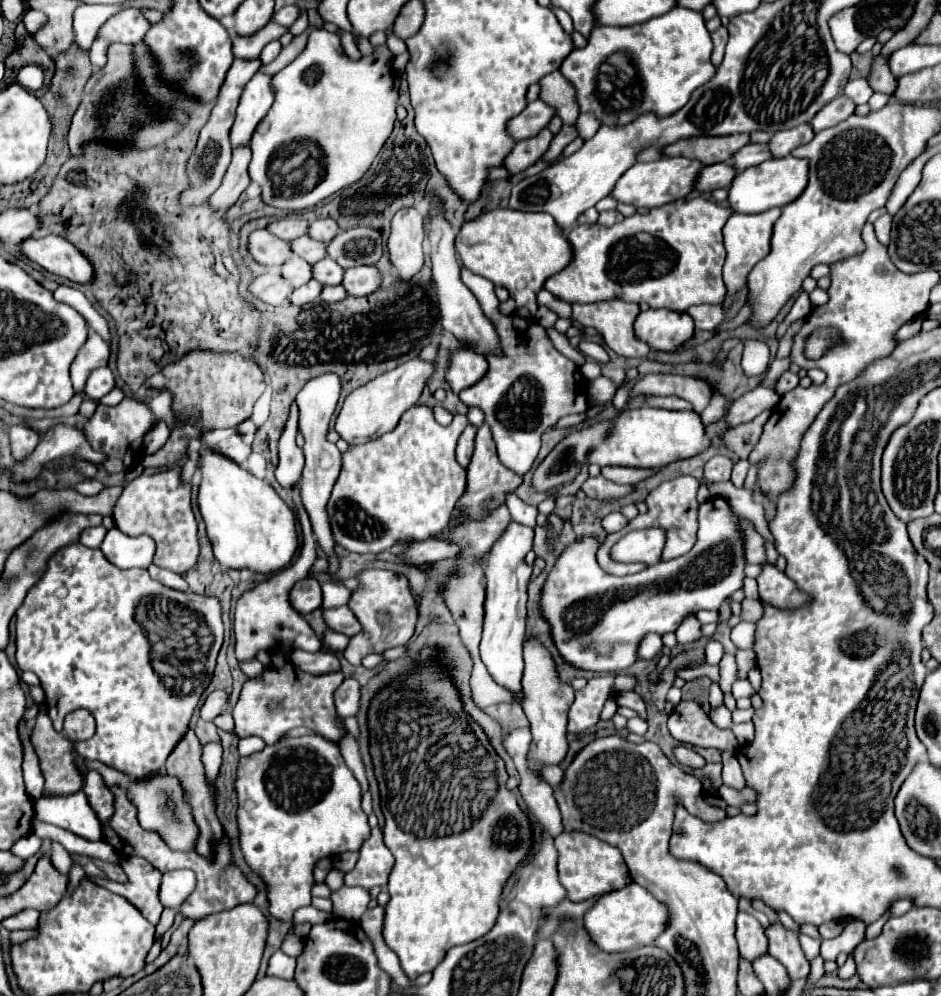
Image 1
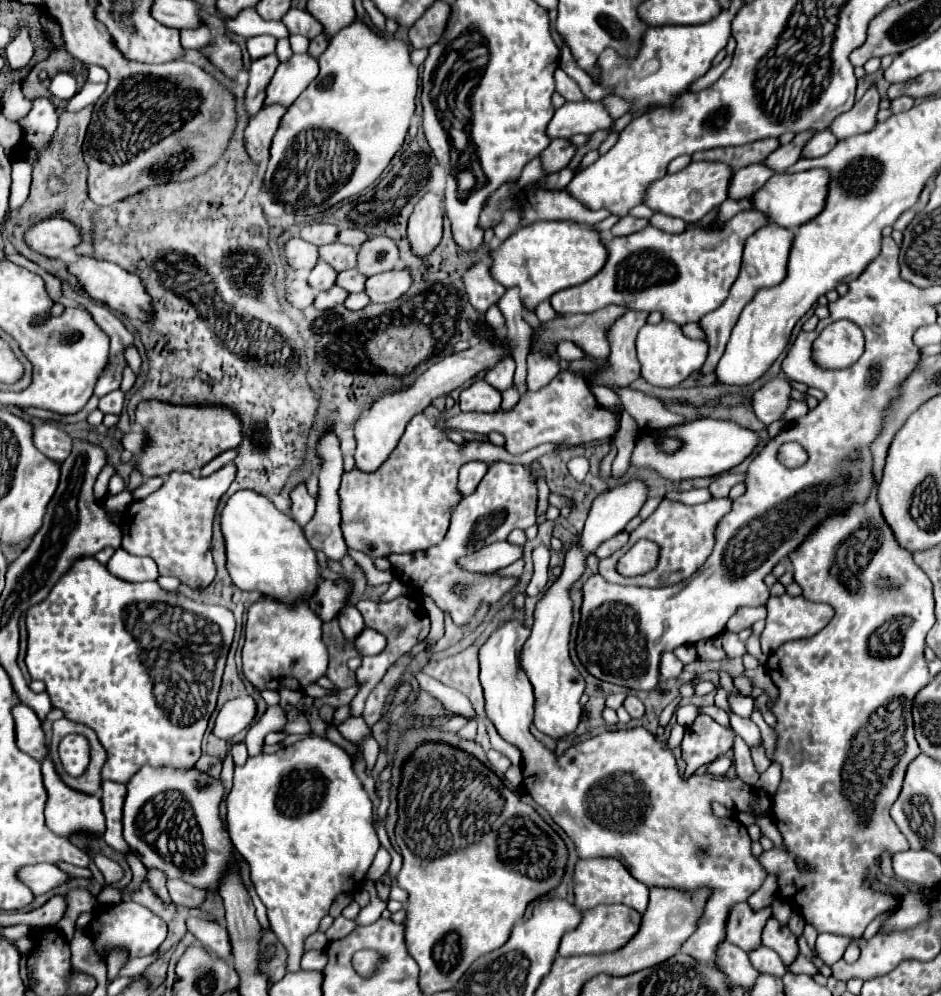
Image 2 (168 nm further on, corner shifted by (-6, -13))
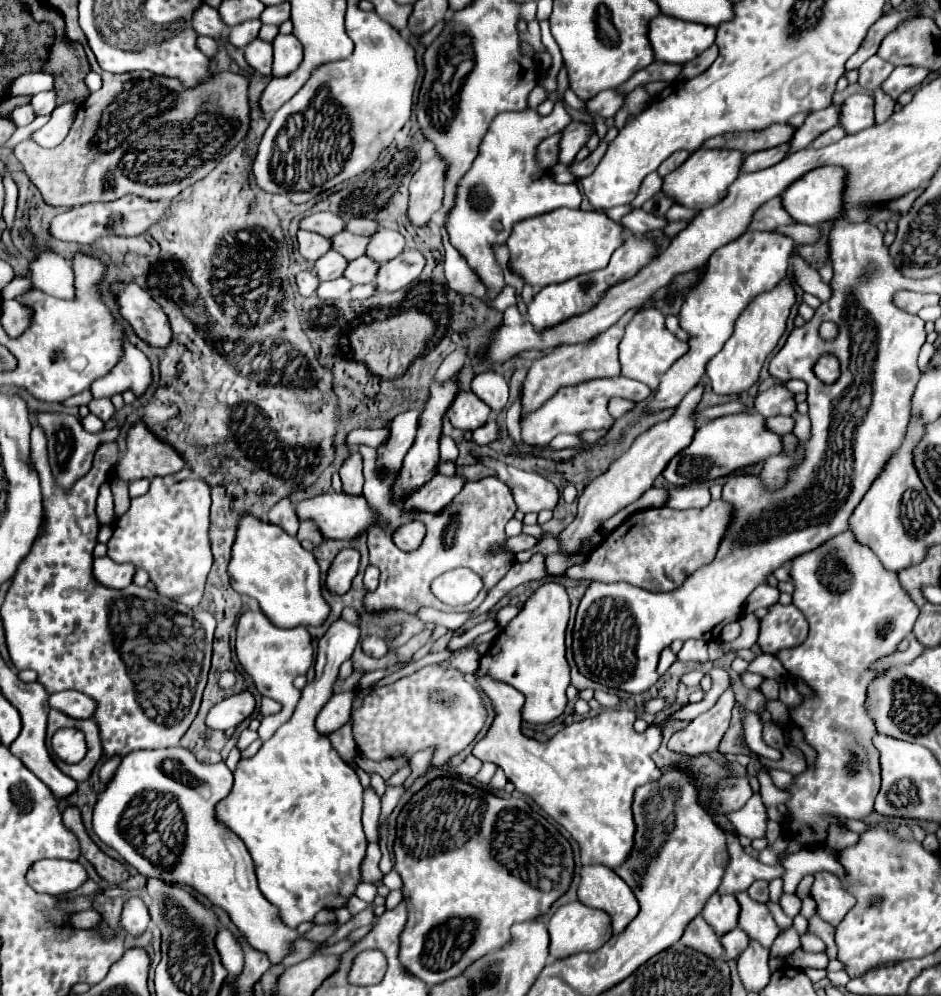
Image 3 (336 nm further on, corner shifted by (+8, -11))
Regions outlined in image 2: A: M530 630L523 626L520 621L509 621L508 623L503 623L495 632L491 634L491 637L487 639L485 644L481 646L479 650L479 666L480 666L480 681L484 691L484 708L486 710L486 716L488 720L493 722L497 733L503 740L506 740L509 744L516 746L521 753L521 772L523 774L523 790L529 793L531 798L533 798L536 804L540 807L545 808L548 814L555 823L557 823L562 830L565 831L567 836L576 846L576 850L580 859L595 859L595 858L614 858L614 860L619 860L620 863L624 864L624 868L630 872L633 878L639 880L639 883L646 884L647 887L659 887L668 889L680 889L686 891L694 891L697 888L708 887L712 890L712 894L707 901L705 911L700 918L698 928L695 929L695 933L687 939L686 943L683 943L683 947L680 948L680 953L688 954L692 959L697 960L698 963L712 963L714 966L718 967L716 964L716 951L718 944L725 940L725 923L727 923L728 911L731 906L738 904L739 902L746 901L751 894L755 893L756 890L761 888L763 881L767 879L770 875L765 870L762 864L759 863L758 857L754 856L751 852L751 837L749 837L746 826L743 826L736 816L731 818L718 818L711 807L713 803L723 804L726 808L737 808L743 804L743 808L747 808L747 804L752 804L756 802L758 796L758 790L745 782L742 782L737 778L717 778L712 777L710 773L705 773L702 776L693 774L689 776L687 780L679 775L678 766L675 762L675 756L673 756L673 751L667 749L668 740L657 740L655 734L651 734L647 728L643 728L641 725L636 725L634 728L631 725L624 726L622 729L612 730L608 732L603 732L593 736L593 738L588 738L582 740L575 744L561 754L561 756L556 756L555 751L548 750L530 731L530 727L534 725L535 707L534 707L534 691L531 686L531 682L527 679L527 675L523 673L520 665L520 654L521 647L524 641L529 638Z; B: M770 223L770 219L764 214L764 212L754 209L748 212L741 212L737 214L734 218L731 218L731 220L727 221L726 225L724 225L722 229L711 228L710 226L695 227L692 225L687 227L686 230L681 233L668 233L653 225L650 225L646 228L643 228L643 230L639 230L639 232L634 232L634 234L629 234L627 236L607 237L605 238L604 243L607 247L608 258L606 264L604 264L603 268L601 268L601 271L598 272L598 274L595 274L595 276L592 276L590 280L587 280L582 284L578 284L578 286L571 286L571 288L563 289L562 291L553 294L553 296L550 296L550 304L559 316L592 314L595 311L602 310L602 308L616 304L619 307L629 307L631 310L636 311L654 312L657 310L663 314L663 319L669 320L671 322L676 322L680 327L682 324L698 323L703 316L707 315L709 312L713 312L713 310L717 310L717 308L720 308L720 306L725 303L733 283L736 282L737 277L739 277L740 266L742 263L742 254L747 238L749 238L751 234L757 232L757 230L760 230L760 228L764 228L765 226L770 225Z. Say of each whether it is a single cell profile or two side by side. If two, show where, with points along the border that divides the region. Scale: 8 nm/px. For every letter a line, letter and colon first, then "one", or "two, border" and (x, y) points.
A: one
B: one

